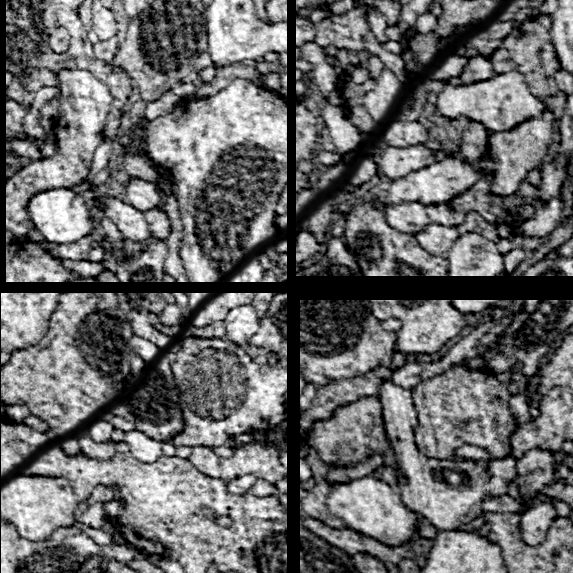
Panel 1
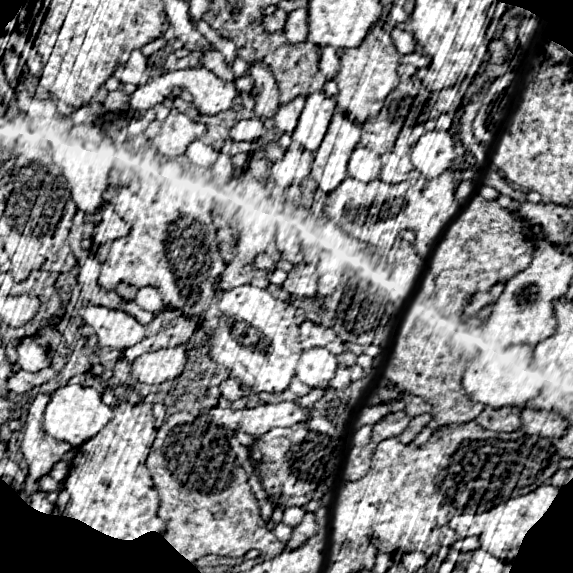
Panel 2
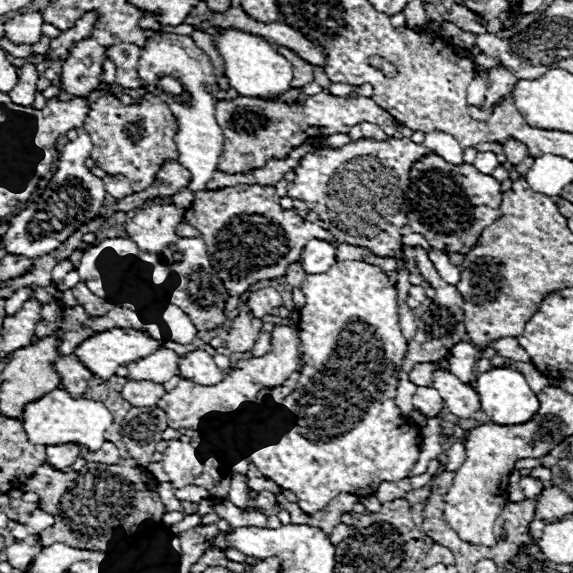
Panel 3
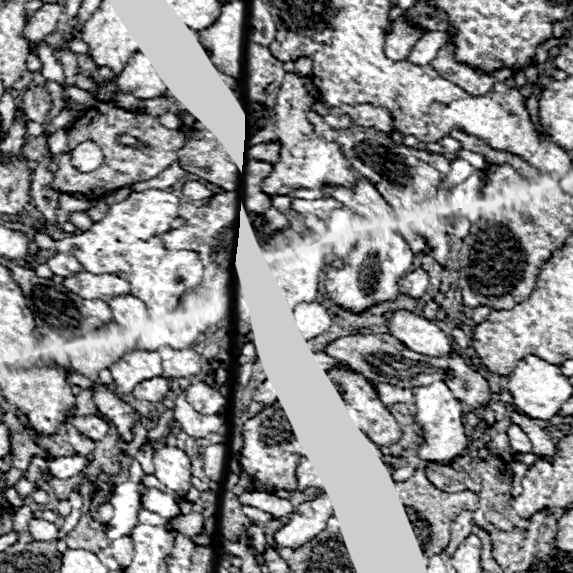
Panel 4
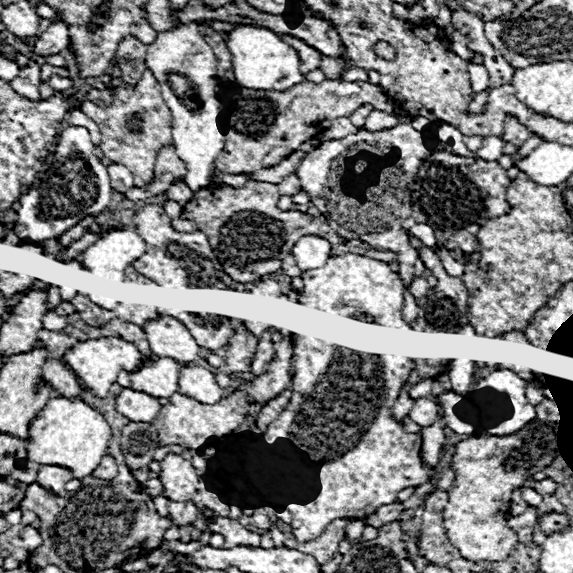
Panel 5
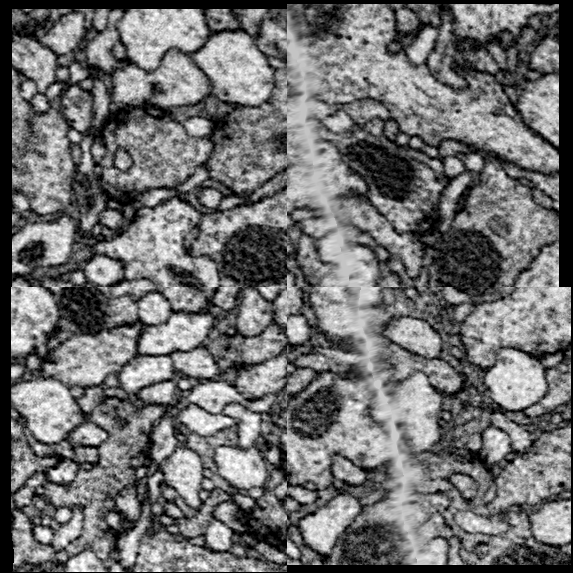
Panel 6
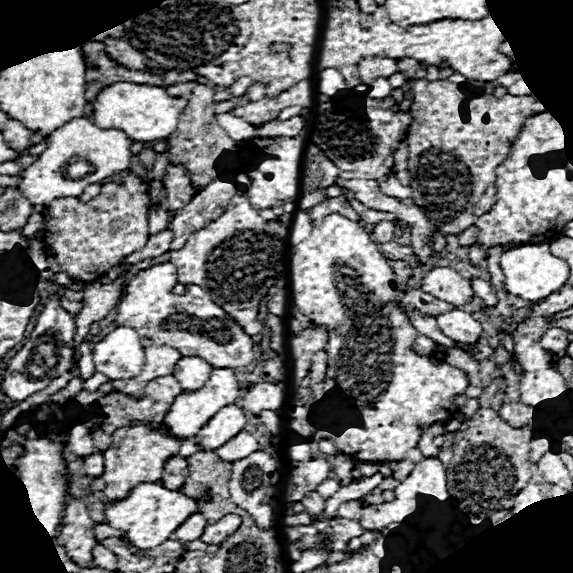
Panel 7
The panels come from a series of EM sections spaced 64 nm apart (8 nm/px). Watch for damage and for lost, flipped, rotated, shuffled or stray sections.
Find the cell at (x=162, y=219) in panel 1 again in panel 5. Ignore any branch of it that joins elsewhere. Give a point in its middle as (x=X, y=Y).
(x=424, y=388)

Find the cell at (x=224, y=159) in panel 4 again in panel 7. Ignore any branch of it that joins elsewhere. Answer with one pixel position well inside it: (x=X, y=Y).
(x=208, y=152)

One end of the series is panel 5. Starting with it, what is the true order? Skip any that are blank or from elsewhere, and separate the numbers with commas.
5, 3, 1, 7, 2, 6, 4

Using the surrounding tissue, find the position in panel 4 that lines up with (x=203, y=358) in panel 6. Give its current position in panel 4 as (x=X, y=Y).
(x=194, y=359)

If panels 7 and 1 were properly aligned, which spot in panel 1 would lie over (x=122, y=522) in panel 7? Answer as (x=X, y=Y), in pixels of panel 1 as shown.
(x=534, y=106)

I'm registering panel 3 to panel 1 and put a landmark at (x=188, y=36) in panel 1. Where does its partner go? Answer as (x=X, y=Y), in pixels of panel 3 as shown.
(x=355, y=552)

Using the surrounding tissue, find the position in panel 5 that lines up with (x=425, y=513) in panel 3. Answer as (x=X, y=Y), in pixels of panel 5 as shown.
(x=421, y=531)

